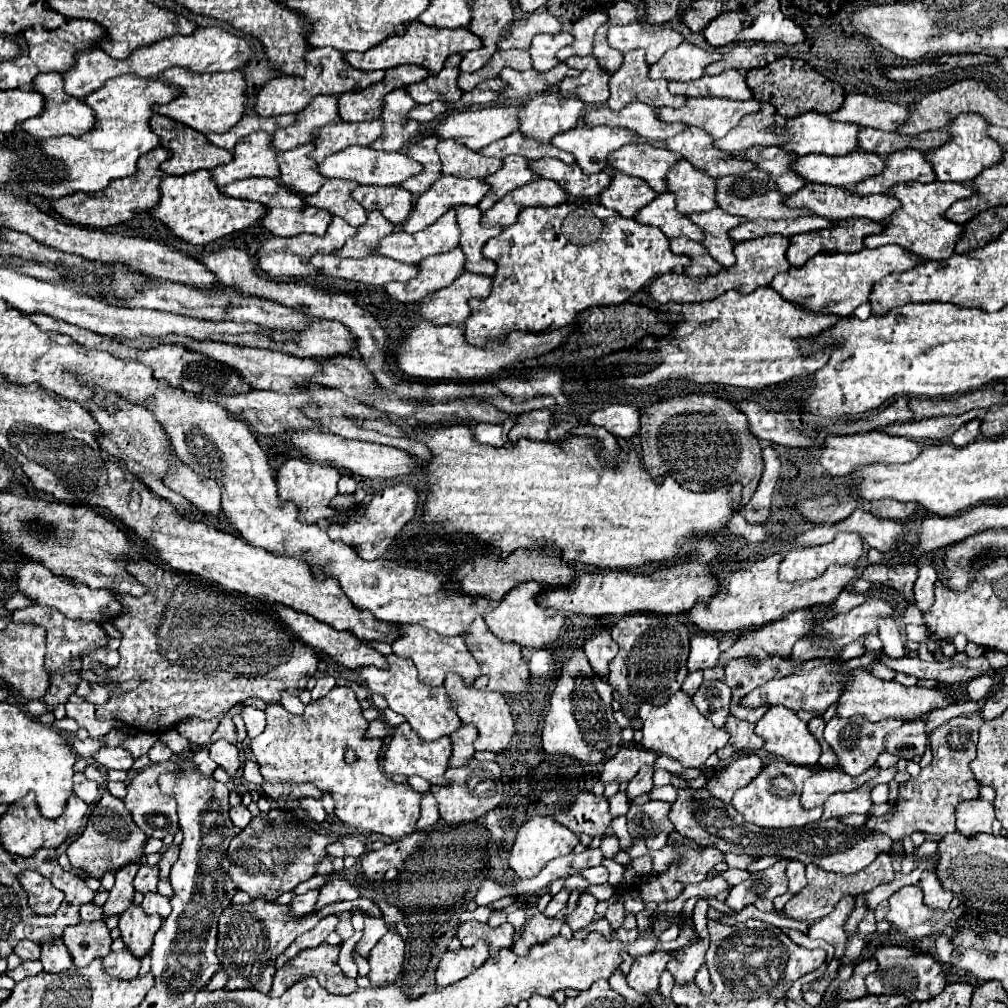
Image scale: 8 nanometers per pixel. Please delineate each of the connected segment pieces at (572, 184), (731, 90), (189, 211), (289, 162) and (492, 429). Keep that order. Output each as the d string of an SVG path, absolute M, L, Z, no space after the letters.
M539 159L529 163L533 171L537 171L537 177L541 179L551 179L559 183L559 187L571 197L597 197L611 181L611 175L607 171L595 173L595 175L585 175L579 165L565 165L563 161L557 159Z
M723 71L721 75L709 77L703 75L695 81L671 81L669 91L673 95L685 95L685 97L725 97L733 101L747 101L753 99L749 87L745 85L745 75L741 71Z
M203 169L183 177L163 177L159 191L161 199L153 209L149 209L149 215L161 221L175 237L191 245L207 245L229 233L247 229L249 225L257 223L261 215L265 215L265 207L261 207L259 203L223 195L211 179L209 171Z
M307 143L305 147L295 147L277 155L281 171L279 181L283 187L301 195L315 195L317 189L325 183L325 177L315 171L317 163L309 157L311 151L313 147Z
M477 423L475 425L475 439L479 443L487 443L493 447L503 447L503 427L495 423Z

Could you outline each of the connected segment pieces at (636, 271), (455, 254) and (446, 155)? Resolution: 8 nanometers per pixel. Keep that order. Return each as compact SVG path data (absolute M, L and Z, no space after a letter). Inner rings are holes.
M563 203L555 207L527 207L521 209L517 223L505 227L495 239L489 239L483 247L485 259L497 263L493 275L493 289L487 299L471 299L471 315L465 321L465 341L483 347L487 341L503 339L509 331L555 331L575 323L575 317L589 307L607 307L627 301L655 275L683 269L689 265L685 255L673 255L669 251L669 239L661 229L641 225L635 219L625 219L613 209L605 209L599 203L577 205Z
M459 247L453 251L441 253L441 255L431 255L429 259L423 259L417 269L417 277L413 277L407 283L387 283L383 289L399 303L417 303L425 295L449 287L457 275L463 273L463 263L465 255Z
M453 139L441 141L437 155L441 159L441 175L457 175L461 179L485 179L501 167L499 159L483 157L461 143L453 143Z

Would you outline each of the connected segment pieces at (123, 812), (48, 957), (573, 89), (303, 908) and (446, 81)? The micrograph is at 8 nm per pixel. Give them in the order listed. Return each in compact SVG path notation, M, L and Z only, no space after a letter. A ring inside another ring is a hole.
M105 791L101 801L93 807L91 817L87 821L87 829L67 849L71 865L77 871L83 871L95 879L101 879L109 871L115 873L129 863L139 863L143 859L143 847L147 841L147 835L133 823L121 799L115 799L111 793ZM101 801L111 801L111 807L105 807Z
M61 939L55 941L55 945L41 947L41 963L43 963L43 971L47 973L61 973L73 967L73 959Z
M593 55L587 57L569 57L565 61L569 67L577 69L577 77L563 79L559 83L561 95L577 95L587 105L603 105L609 99L609 77L599 69L597 59Z
M315 889L315 891L307 891L305 895L295 895L295 897L291 899L291 903L289 903L289 915L301 917L301 915L311 913L311 909L313 909L315 903L317 903L317 895L319 895L317 889Z
M451 55L445 61L445 67L437 75L429 75L427 79L413 83L405 87L405 91L411 95L415 103L431 103L431 101L457 101L463 91L457 87L457 77L459 77L459 63L461 55Z

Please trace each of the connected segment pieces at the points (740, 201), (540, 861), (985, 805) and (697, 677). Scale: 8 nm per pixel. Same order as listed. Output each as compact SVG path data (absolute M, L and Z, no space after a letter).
M751 169L743 175L727 175L723 179L717 179L717 205L729 213L729 215L737 215L743 217L747 221L755 221L755 219L797 219L799 215L807 215L807 211L797 211L797 209L789 209L785 207L785 195L777 191L777 185L773 183L773 179L769 175L765 175L759 169Z
M533 817L517 833L517 839L515 839L515 845L513 845L511 857L509 857L511 869L517 873L519 879L535 877L551 859L569 855L577 843L579 843L579 837L573 835L561 823L557 823L553 817Z
M975 799L963 801L957 807L957 831L965 837L977 833L991 833L991 823L995 821L995 809L989 801Z
M701 671L689 673L689 675L687 675L687 679L683 681L683 687L681 687L681 691L683 691L683 693L687 693L687 695L691 697L693 693L697 693L697 689L701 687L701 683L703 683L703 673L701 673Z

